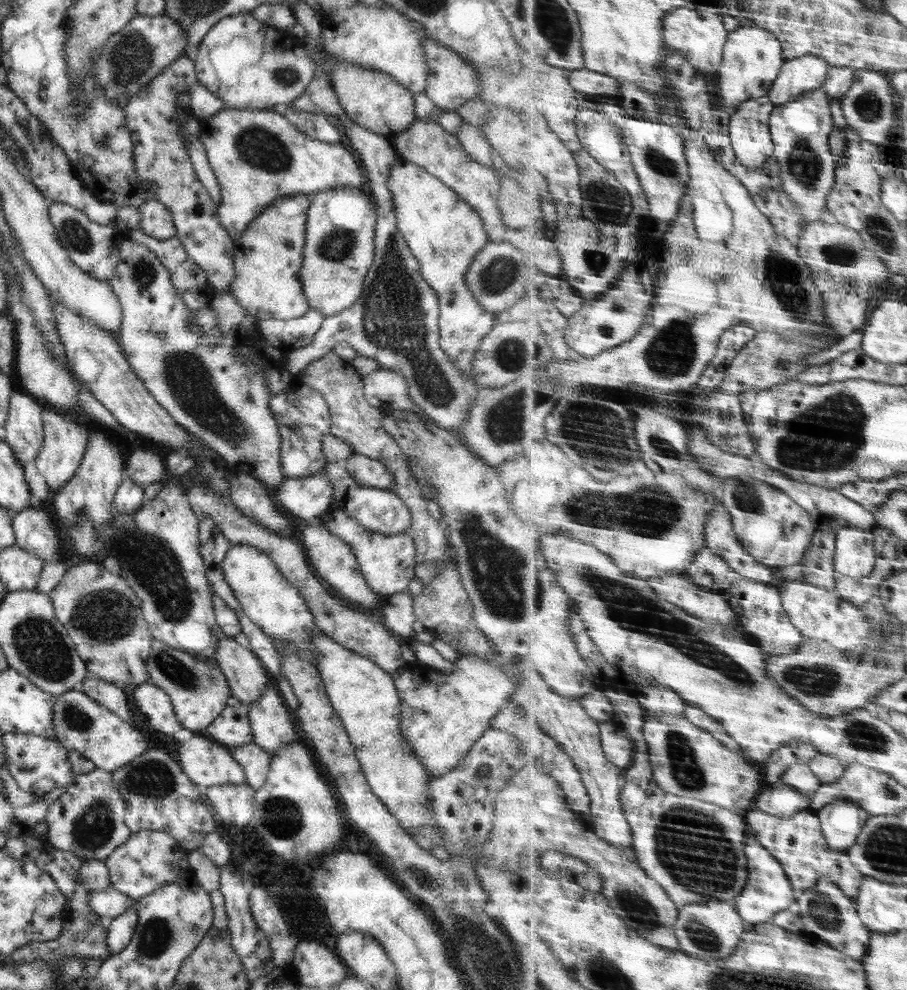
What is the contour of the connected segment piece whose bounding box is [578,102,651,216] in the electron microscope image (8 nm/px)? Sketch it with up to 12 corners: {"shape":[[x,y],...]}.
{"shape":[[596,102],[581,106],[579,137],[631,192],[635,212],[651,204],[623,128]]}

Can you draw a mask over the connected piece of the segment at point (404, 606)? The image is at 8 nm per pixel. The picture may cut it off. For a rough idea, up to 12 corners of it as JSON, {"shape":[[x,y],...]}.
{"shape":[[406,590],[386,597],[383,622],[408,642],[415,635],[413,598]]}

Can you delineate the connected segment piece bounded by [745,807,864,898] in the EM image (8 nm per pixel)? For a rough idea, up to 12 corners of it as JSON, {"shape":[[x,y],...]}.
{"shape":[[752,807],[751,832],[796,888],[836,878],[858,898],[864,874],[834,852],[818,812]]}

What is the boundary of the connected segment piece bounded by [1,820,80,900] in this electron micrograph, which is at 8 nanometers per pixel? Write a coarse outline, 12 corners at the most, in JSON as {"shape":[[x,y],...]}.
{"shape":[[26,820],[10,825],[1,850],[36,864],[68,900],[80,860],[30,834]]}

